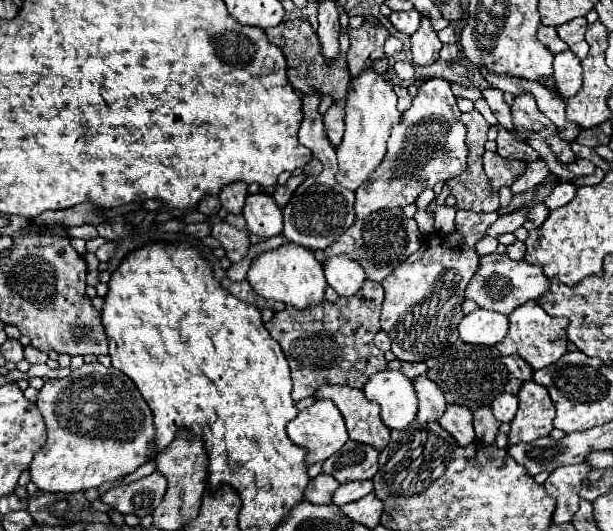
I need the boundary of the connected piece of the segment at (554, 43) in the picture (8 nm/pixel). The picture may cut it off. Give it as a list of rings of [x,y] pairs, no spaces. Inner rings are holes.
[[[541,25],[539,31],[537,31],[537,37],[539,37],[539,41],[541,41],[551,53],[555,53],[555,55],[561,53],[561,51],[565,51],[565,49],[569,49],[569,47],[559,39],[555,27],[545,27],[545,25]]]

